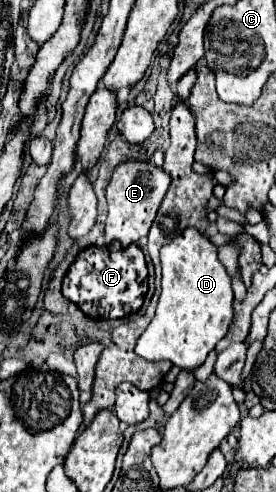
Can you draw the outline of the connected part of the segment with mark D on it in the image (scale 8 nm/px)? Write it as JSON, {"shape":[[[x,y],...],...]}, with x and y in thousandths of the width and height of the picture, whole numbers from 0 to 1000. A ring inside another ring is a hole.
{"shape":[[[667,467],[630,492],[587,500],[587,593],[565,622],[565,642],[551,646],[529,675],[500,687],[486,715],[522,732],[609,732],[659,752],[703,752],[739,740],[746,724],[775,711],[775,703],[819,683],[826,663],[841,659],[841,581],[819,545],[790,528],[790,504],[710,467]]]}

